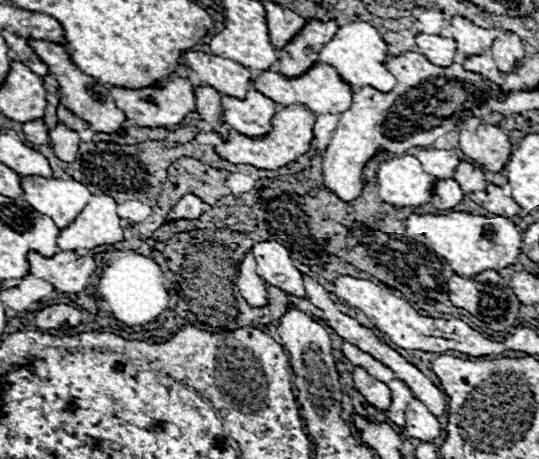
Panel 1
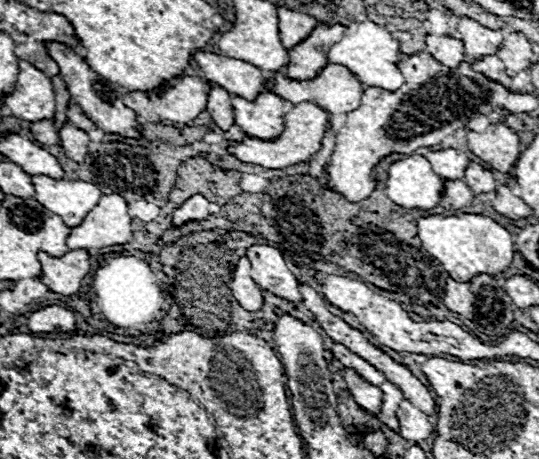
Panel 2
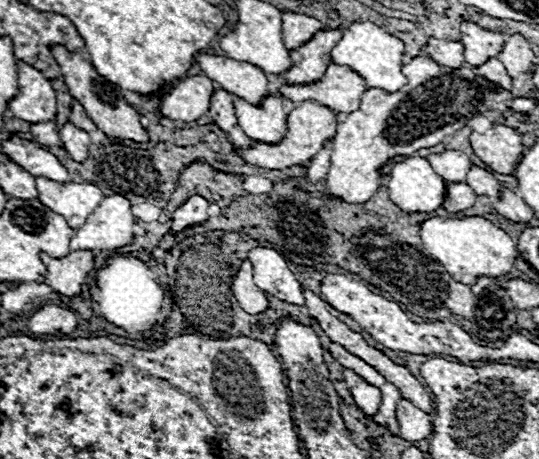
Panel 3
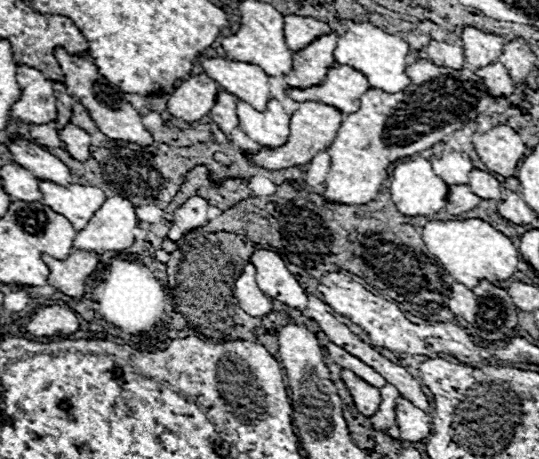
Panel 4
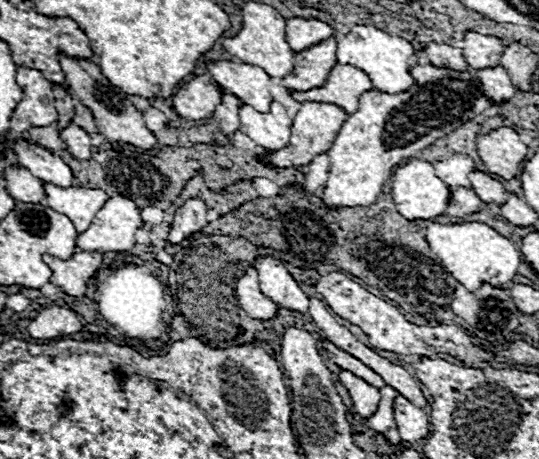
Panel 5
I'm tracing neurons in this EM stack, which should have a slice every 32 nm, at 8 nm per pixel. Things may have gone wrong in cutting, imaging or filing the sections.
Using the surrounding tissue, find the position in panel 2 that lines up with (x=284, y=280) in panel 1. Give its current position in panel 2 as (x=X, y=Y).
(x=276, y=281)

